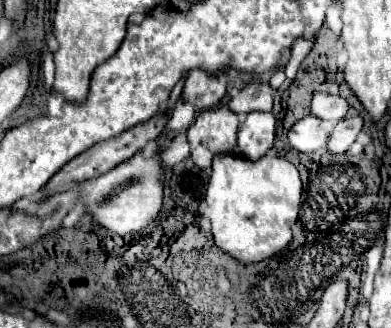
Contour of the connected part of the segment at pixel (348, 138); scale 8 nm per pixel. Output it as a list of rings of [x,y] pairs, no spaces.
[[[349,117],[343,119],[335,125],[329,143],[327,143],[327,151],[329,153],[345,153],[357,139],[359,131],[363,129],[363,119],[361,117]]]

